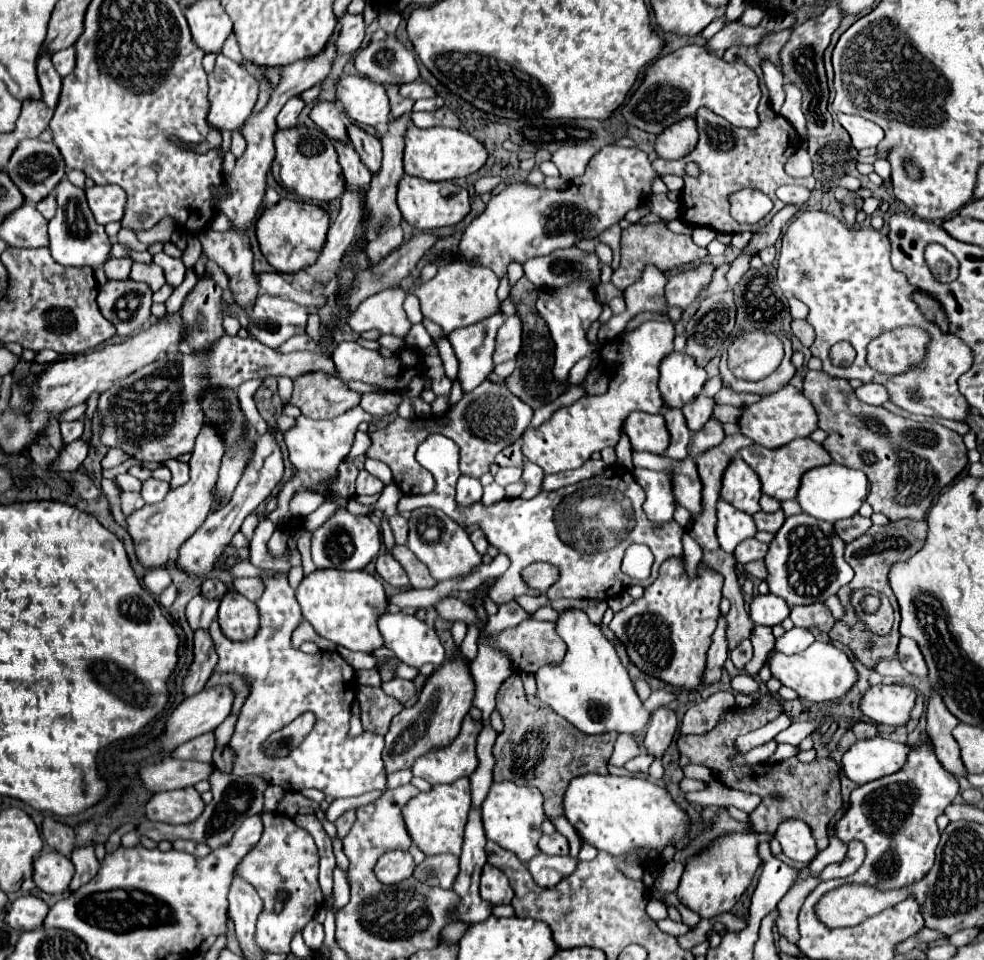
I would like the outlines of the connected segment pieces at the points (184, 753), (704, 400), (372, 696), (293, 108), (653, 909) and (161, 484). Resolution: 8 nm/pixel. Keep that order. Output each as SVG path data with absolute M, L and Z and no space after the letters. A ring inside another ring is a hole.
M203 733L183 745L179 745L179 749L175 749L173 757L179 759L195 759L195 761L211 761L215 749L215 735L211 733Z
M701 395L693 403L683 407L683 415L687 419L687 427L691 433L697 433L707 423L707 419L713 413L713 407L715 407L715 401L707 395Z
M361 685L357 689L357 703L361 709L361 725L365 731L377 733L377 735L385 735L389 721L393 719L393 715L397 715L403 705L385 695L381 687L365 687Z
M299 95L291 97L291 99L285 103L285 107L281 109L281 113L277 115L277 127L279 127L279 129L295 127L295 125L297 125L297 117L299 117L299 113L303 111L303 107L305 107L305 101L299 99Z
M651 899L649 905L647 905L647 913L653 921L661 921L661 919L667 919L667 907L661 903L661 901L655 901Z
M147 479L143 483L143 489L141 489L141 497L145 499L145 503L159 503L163 501L163 497L171 491L169 483L165 481L157 481L157 479Z

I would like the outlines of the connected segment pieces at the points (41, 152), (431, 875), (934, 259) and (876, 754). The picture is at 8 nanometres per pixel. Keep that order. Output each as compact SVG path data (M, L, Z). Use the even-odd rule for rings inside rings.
M25 139L7 163L9 177L27 201L45 199L65 175L65 161L55 143Z
M435 855L435 857L425 857L423 863L419 863L413 871L413 877L417 881L423 881L431 887L441 887L441 889L451 889L455 877L459 873L459 857L455 855Z
M931 243L926 247L924 257L933 277L937 281L953 281L953 279L957 279L959 263L945 247L938 243Z
M881 737L863 739L845 751L841 759L841 771L853 783L865 785L899 771L907 759L907 753L909 747L903 743Z

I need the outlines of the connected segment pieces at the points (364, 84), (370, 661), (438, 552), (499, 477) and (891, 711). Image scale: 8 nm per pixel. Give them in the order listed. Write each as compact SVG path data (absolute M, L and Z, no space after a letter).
M343 77L337 83L337 97L345 107L347 115L361 125L383 125L389 123L389 99L385 87L365 77Z
M338 646L337 652L347 661L355 670L372 669L375 667L377 658L372 653L354 652Z
M415 509L411 511L409 519L409 539L407 547L427 565L431 577L435 581L449 581L449 579L463 579L467 577L477 565L483 563L481 553L471 545L469 535L465 529L461 529L451 517L445 513L439 513L439 509Z
M501 467L501 469L499 469L499 473L495 475L495 481L497 481L499 485L507 487L507 485L511 485L511 483L519 481L519 479L521 479L521 475L523 475L523 471L521 471L519 467Z
M873 685L859 701L863 715L885 725L905 725L915 705L915 691L903 685Z

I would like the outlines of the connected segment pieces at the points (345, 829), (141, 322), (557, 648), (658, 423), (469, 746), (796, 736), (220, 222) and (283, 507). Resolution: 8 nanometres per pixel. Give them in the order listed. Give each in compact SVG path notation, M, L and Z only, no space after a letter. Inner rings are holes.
M347 811L347 813L343 813L343 815L335 821L335 827L337 827L339 837L345 837L345 835L349 833L353 821L355 821L355 811Z
M107 281L99 287L97 303L103 317L115 325L117 335L127 337L151 321L151 295L141 281Z
M533 617L499 633L495 645L511 657L513 671L523 673L535 673L543 665L559 663L565 655L565 643L557 635L555 623Z
M631 413L623 423L623 433L629 437L633 451L663 453L669 445L669 433L661 415Z
M465 717L459 737L455 737L455 741L443 749L431 749L431 753L419 757L419 761L415 761L411 767L413 775L429 781L431 785L453 783L461 777L469 777L479 765L475 753L479 729L483 729L483 721Z
M809 719L809 721L795 721L791 723L785 731L781 731L775 741L777 743L791 743L791 745L799 745L809 733L813 733L819 725L819 719Z
M215 214L209 223L209 228L214 231L227 231L232 228L232 224L224 214Z
M353 407L347 413L343 413L335 419L329 419L329 421L315 421L315 419L309 419L309 417L303 417L303 415L297 417L297 425L285 433L289 459L291 459L293 467L297 467L297 475L281 489L281 493L277 497L279 507L277 507L277 511L273 511L269 515L269 519L275 525L279 525L279 523L283 523L291 517L287 505L289 505L289 501L291 501L291 497L297 489L325 485L329 479L333 479L337 475L337 467L349 455L349 451L353 447L353 437L355 437L357 425L361 421L371 421L371 415L367 411L363 411L361 407Z

